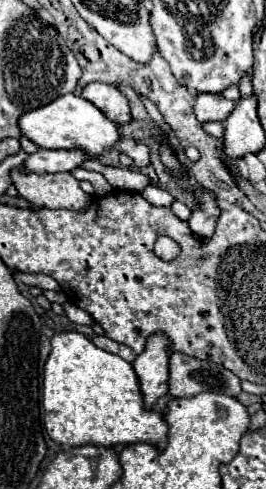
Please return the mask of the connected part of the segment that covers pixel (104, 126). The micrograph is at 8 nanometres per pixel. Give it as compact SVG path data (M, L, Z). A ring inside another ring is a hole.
M67 93L45 107L23 113L19 117L19 129L41 149L81 149L91 153L91 157L99 157L119 141L117 125L109 121L93 103L75 93Z

